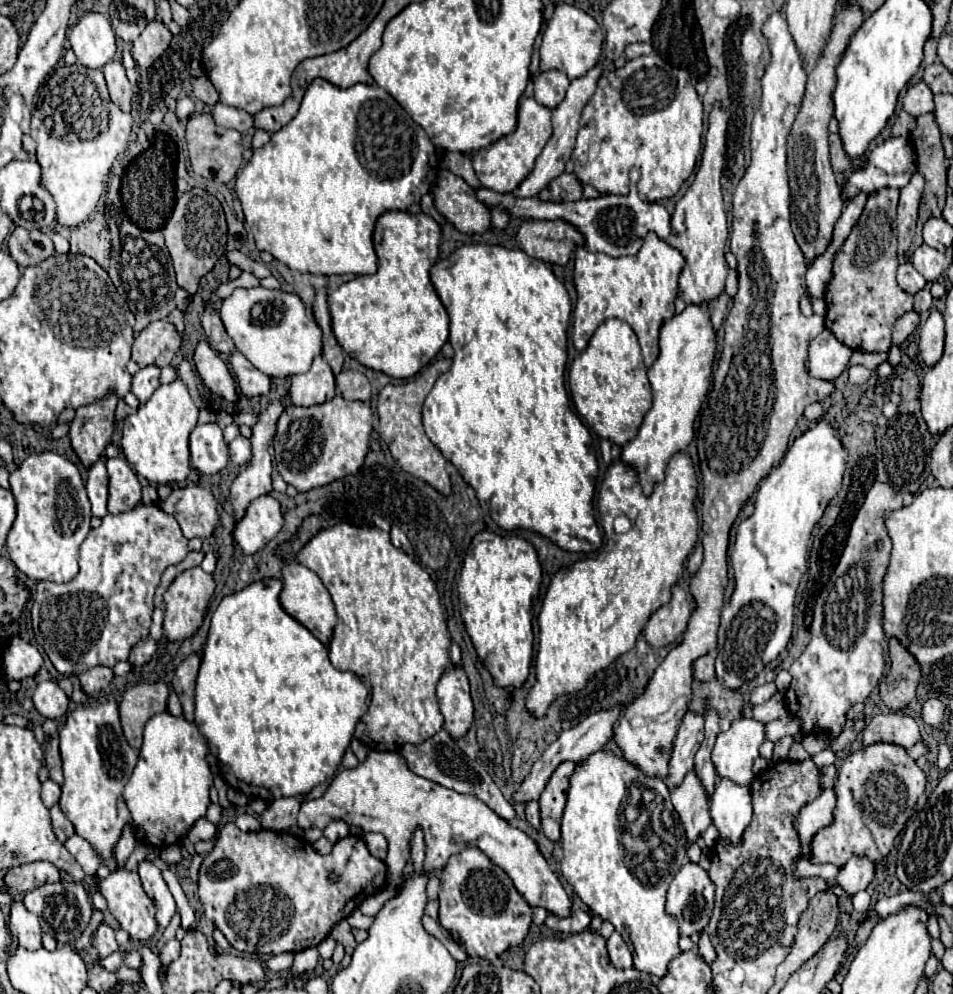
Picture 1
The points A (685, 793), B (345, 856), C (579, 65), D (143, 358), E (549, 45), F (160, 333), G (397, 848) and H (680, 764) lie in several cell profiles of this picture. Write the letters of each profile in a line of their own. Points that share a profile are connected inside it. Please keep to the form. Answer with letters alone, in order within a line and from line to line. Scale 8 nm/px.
A
B
C E
D F
G
H

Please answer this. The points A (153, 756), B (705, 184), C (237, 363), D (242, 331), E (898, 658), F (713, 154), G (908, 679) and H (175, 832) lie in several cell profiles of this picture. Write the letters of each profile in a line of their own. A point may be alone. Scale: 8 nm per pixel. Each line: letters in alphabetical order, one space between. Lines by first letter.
A H
B F
C
D
E G

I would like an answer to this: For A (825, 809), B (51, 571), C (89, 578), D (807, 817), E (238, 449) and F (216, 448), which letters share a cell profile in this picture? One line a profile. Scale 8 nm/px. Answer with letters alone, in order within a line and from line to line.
A D
B
C
E
F

